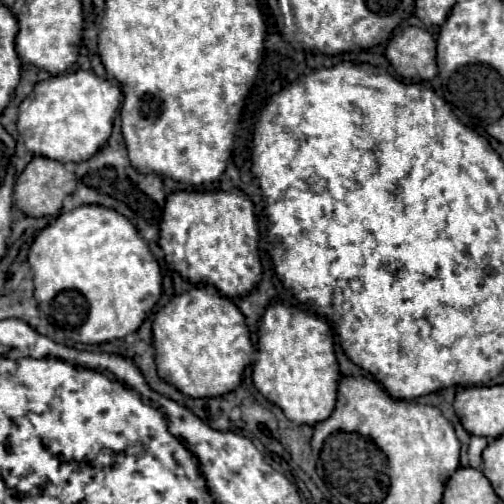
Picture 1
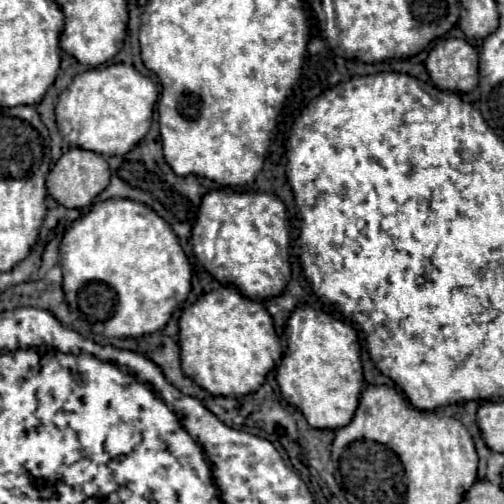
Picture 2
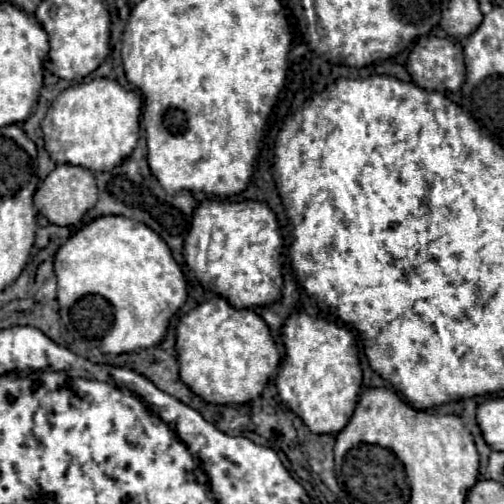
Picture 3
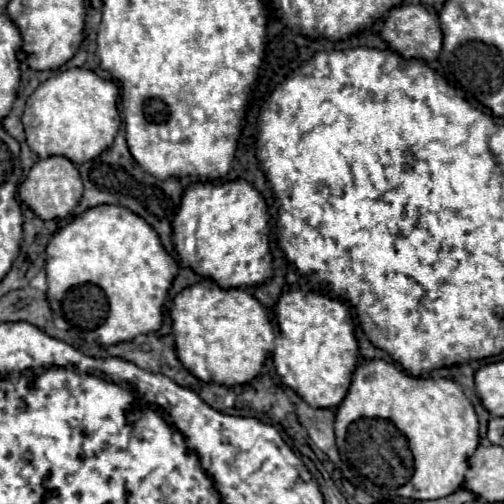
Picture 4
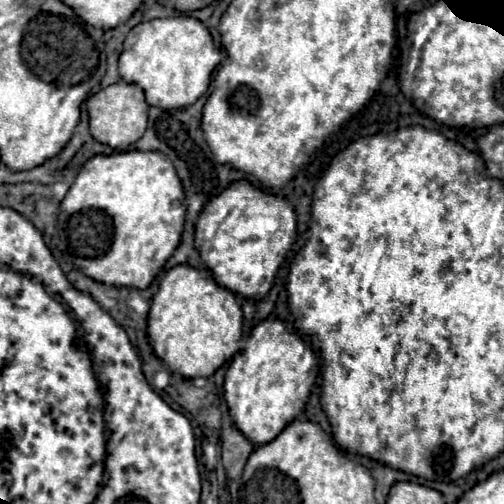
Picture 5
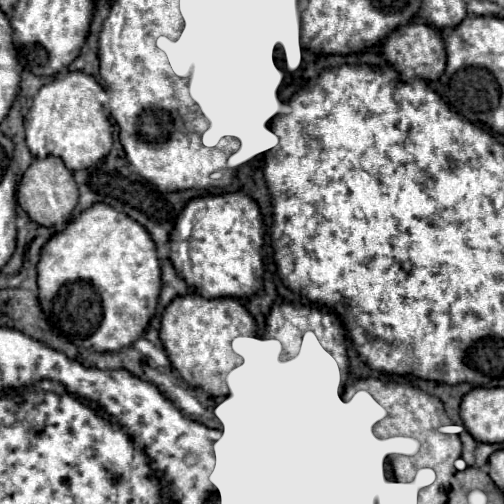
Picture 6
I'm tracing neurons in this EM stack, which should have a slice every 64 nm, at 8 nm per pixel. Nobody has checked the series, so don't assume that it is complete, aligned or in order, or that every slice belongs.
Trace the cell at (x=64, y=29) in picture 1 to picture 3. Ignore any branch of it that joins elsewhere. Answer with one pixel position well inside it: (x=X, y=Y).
(x=79, y=24)

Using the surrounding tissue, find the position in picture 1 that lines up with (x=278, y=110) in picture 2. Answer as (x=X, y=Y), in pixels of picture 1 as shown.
(x=240, y=108)

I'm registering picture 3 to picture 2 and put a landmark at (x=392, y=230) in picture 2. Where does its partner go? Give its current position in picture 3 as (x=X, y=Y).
(x=382, y=233)

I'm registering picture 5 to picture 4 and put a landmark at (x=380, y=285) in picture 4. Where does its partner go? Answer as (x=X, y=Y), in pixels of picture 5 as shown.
(x=355, y=359)

